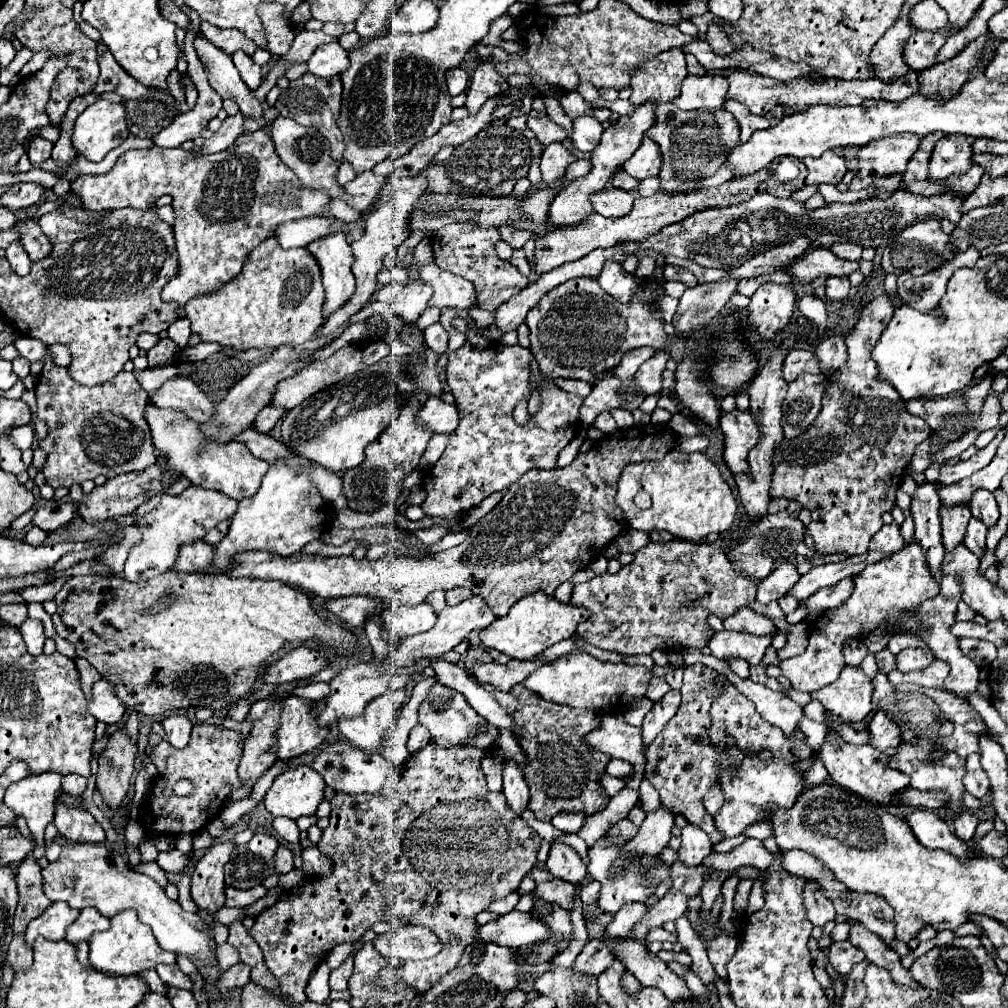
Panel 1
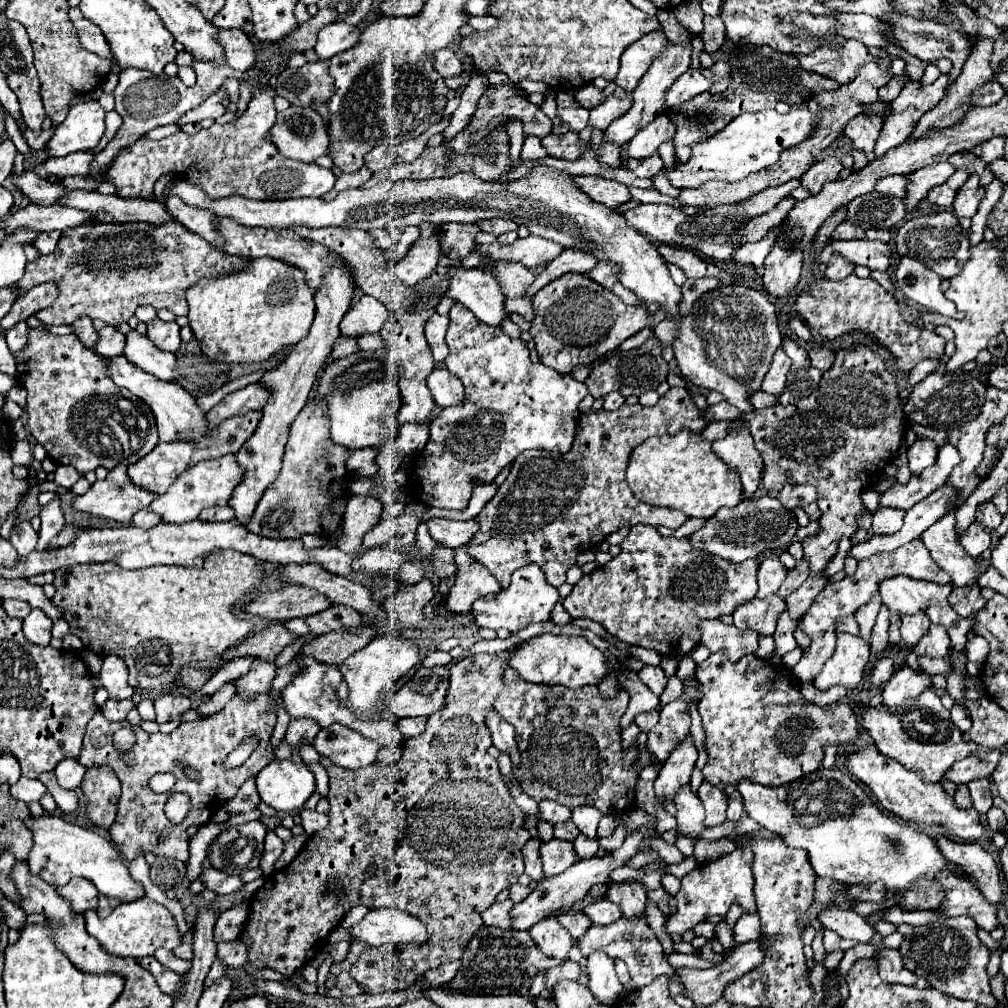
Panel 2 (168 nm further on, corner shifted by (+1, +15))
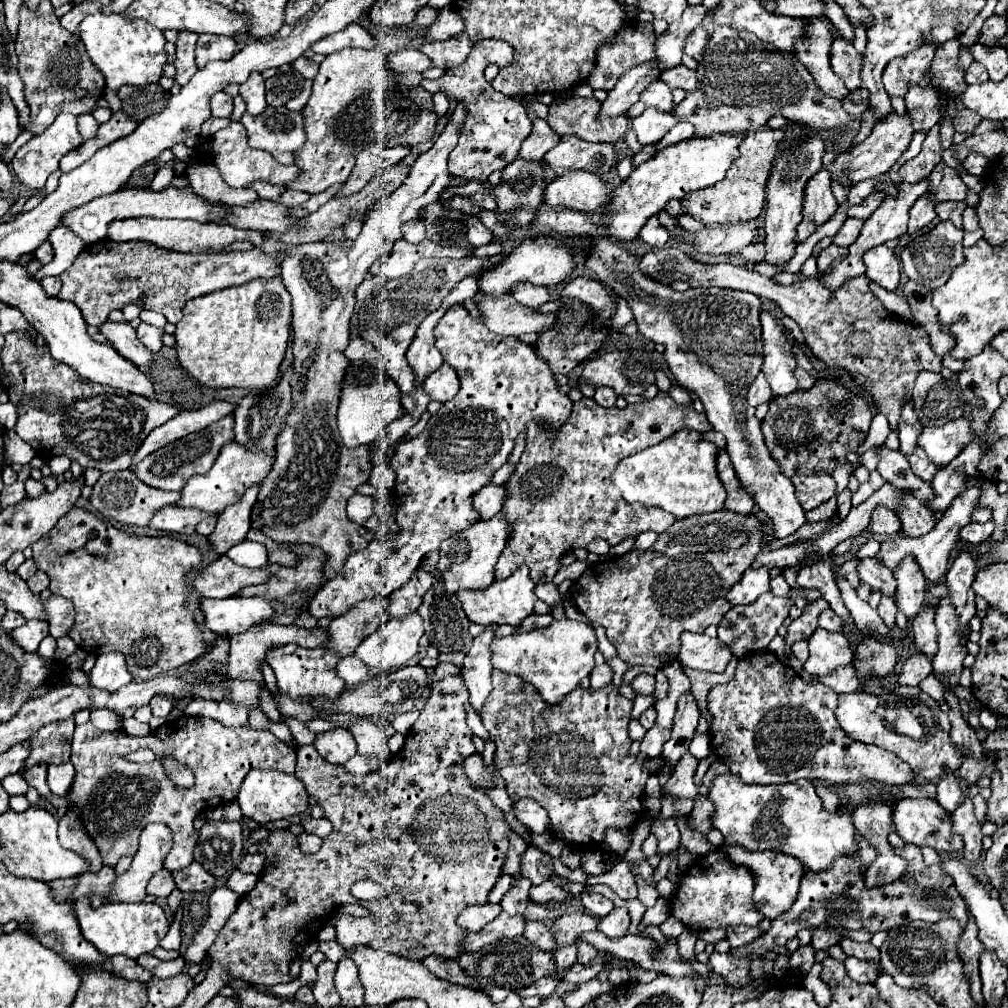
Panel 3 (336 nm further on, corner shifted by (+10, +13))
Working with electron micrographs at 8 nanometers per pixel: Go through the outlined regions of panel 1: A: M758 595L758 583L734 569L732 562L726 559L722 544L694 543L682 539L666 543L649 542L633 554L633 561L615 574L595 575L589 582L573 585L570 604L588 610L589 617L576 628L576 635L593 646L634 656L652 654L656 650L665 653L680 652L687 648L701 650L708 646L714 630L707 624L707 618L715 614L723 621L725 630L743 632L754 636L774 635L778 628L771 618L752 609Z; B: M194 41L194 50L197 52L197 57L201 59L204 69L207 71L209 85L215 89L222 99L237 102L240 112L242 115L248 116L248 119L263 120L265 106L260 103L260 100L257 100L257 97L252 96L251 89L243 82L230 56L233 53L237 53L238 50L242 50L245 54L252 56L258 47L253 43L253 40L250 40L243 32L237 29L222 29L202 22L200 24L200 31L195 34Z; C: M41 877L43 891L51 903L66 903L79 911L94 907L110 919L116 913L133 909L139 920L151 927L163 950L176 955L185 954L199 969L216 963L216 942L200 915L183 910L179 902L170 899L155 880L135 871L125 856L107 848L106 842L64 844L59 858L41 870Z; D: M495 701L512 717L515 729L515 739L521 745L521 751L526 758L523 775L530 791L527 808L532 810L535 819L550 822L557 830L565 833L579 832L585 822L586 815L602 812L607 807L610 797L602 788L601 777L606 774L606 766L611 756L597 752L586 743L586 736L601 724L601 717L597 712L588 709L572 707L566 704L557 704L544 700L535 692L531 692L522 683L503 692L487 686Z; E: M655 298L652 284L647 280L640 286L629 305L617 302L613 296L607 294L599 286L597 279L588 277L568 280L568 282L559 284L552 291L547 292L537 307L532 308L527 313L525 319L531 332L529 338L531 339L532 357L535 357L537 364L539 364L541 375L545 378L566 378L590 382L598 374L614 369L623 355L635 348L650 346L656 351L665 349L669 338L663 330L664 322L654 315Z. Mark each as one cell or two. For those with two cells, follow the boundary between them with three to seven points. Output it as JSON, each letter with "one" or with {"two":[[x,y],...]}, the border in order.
{"A":{"two":[[751,607],[739,609],[724,621]]},"B":{"two":[[200,31],[216,47],[230,54]]},"C":"one","D":{"two":[[586,814],[583,812],[562,811],[557,813],[550,820],[550,823]]},"E":"one"}

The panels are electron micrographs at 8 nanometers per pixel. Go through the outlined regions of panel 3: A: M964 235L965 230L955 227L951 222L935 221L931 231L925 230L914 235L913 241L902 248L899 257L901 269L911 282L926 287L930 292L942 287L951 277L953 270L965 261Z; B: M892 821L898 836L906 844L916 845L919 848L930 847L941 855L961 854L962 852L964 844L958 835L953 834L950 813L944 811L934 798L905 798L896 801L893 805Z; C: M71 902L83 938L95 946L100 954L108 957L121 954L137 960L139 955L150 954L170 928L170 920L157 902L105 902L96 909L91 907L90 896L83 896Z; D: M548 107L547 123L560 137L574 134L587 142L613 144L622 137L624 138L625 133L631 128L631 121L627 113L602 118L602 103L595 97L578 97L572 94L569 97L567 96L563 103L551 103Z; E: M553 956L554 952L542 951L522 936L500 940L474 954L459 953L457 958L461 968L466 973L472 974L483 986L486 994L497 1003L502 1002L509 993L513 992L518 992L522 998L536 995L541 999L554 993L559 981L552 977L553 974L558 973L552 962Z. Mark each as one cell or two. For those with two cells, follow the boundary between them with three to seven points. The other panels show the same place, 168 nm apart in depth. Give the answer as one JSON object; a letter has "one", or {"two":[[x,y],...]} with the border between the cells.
{"A":"one","B":"one","C":"one","D":"one","E":{"two":[[551,976],[542,976],[517,991]]}}

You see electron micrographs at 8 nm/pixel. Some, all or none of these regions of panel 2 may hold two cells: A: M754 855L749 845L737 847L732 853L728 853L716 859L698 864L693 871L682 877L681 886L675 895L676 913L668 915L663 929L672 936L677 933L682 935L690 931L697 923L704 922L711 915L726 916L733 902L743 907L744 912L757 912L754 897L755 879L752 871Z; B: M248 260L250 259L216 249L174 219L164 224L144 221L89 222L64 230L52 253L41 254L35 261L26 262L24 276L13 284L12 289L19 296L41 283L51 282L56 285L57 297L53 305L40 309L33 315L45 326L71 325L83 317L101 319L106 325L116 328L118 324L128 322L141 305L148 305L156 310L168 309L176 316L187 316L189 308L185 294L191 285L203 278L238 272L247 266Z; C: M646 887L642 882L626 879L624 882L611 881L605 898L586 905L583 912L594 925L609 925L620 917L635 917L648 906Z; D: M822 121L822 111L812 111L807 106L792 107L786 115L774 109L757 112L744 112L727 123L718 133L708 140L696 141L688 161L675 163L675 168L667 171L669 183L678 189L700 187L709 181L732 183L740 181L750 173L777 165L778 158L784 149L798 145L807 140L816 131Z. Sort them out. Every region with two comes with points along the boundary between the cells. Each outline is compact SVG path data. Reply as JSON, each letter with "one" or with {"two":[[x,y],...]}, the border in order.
{"A":"one","B":"one","C":{"two":[[605,898],[614,902],[621,910],[623,916]]},"D":"one"}

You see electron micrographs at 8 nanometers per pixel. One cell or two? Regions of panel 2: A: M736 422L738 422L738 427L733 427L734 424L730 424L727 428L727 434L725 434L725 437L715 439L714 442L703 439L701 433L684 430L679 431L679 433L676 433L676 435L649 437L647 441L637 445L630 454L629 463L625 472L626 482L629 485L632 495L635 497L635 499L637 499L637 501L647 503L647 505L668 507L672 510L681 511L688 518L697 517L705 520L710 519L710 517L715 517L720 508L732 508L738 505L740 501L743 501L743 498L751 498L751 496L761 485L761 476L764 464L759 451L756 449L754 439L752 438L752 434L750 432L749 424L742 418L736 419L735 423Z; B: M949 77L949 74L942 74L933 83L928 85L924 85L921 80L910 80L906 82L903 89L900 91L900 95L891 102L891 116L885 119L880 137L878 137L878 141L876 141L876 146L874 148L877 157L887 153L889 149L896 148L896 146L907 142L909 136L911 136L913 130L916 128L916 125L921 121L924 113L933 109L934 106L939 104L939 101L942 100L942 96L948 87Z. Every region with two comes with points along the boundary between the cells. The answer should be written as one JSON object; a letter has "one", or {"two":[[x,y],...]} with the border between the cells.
{"A":{"two":[[712,442],[712,450],[737,472],[742,486],[741,495],[743,497]]},"B":"one"}

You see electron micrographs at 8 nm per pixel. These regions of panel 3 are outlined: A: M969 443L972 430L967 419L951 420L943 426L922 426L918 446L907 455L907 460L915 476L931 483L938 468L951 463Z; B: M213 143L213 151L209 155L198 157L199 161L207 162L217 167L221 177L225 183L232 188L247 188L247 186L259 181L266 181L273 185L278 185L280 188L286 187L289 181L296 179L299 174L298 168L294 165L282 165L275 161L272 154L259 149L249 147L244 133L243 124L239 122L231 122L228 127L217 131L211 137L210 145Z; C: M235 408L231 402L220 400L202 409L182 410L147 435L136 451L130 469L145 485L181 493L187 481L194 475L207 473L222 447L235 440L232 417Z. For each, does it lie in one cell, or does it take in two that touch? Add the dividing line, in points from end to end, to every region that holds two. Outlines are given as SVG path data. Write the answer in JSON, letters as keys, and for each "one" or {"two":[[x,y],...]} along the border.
{"A":{"two":[[918,445],[928,457],[937,468]]},"B":"one","C":{"two":[[231,415],[222,416],[215,422],[154,450],[133,469]]}}

